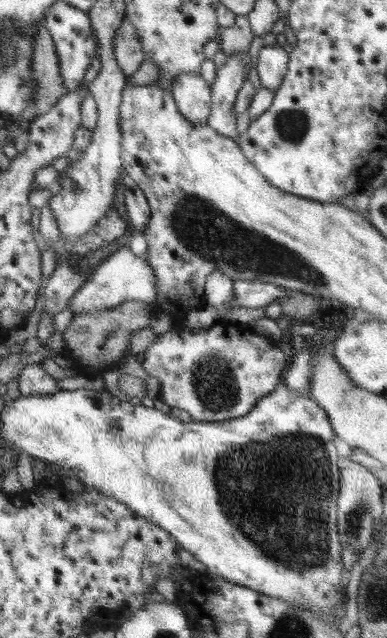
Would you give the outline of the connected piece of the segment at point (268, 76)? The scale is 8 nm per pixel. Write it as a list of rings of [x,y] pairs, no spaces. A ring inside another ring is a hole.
[[[280,45],[263,46],[256,68],[262,87],[275,91],[287,73],[288,61],[289,55]]]

